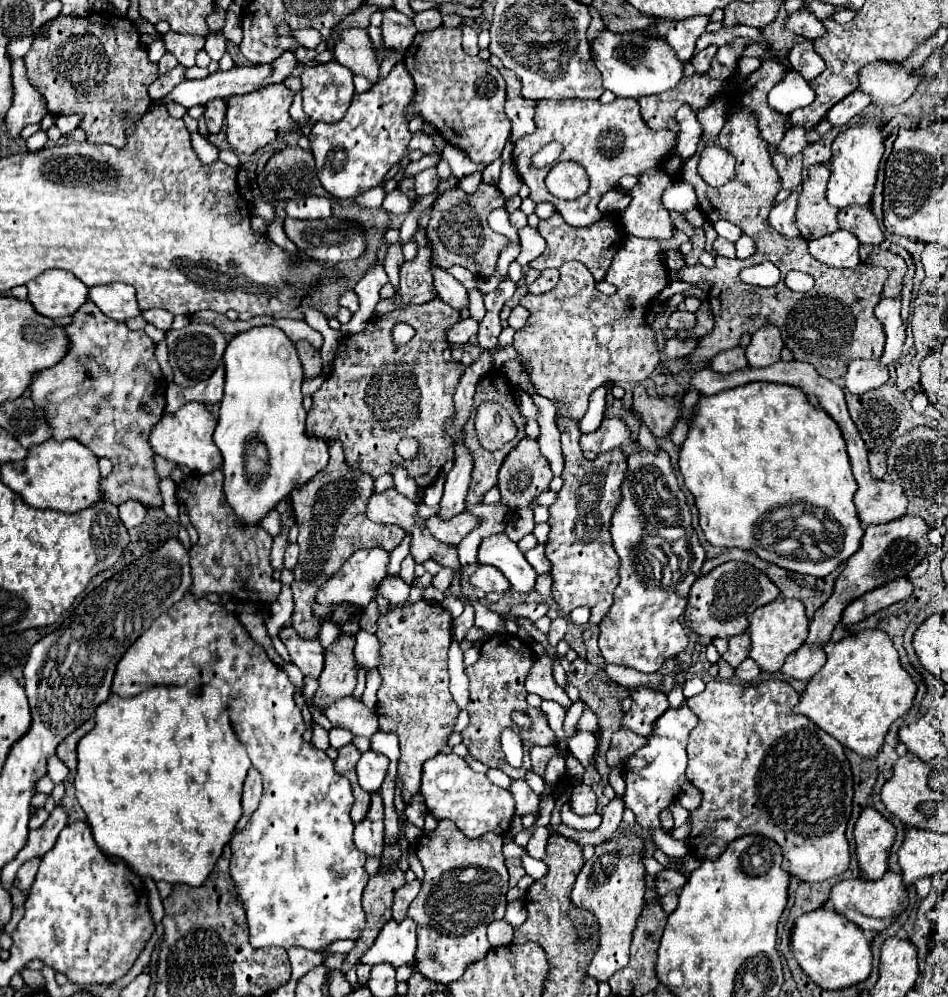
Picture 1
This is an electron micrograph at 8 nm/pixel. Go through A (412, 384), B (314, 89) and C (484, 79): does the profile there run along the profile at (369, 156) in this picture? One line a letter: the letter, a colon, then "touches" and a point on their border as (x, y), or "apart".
A: apart
B: touches (341, 118)
C: touches (414, 89)

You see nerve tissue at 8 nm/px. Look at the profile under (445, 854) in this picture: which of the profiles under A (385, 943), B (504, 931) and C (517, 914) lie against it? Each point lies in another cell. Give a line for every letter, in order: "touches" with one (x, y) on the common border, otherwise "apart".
A: touches (416, 934)
B: touches (487, 930)
C: touches (505, 910)

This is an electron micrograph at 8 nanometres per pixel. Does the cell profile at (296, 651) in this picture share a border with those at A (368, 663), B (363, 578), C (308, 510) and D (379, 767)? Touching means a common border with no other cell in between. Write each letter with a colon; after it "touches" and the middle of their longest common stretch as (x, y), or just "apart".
A: apart
B: apart
C: touches (301, 636)
D: apart

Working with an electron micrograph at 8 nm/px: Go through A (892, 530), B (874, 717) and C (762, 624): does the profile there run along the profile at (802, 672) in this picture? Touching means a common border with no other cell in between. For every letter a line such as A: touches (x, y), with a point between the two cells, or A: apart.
A: touches (813, 645)
B: touches (821, 666)
C: touches (789, 654)

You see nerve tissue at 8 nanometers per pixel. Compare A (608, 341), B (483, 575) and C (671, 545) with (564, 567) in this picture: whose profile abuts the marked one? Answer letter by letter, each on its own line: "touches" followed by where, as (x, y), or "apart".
A: touches (569, 415)
B: apart
C: touches (612, 543)

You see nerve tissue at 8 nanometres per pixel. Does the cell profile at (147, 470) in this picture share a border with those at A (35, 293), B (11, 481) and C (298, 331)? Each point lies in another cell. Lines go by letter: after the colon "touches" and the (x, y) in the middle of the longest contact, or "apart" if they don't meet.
A: touches (78, 307)
B: touches (78, 442)
C: apart

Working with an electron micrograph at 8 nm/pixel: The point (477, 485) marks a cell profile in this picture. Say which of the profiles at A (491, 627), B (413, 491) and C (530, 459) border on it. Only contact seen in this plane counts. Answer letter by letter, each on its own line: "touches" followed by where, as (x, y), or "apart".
A: apart
B: apart
C: touches (502, 463)

